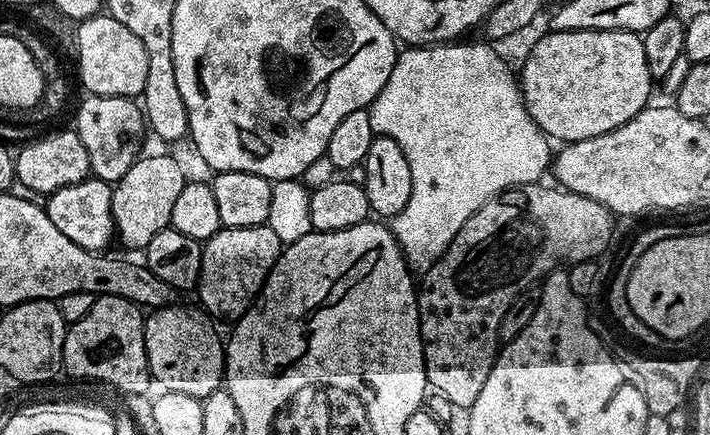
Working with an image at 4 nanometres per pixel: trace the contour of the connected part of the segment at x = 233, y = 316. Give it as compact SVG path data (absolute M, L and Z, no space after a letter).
M267 224L241 228L222 226L211 238L203 241L202 247L204 253L198 293L204 303L203 311L209 317L217 316L220 320L235 322L252 307L252 301L259 296L266 278L276 265L276 259L282 251L278 234L274 234L274 230L270 230Z

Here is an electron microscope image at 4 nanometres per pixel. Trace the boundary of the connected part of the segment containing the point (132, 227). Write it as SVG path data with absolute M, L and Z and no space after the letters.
M141 155L140 159L134 162L134 166L130 166L130 170L126 170L126 174L122 174L122 178L115 181L112 190L112 217L116 223L118 240L128 248L144 249L150 242L150 238L154 238L154 234L171 225L174 201L178 199L178 194L182 194L184 183L186 183L184 168L174 157Z

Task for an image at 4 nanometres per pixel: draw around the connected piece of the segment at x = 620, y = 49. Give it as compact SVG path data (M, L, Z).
M610 30L549 31L528 52L524 69L518 72L520 92L530 118L553 141L571 142L606 134L634 118L643 108L649 107L648 95L654 81L646 66L644 41L634 32Z

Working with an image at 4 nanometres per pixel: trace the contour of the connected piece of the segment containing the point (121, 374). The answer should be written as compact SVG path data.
M97 295L90 314L64 333L63 371L84 380L113 384L120 392L144 392L150 385L144 322L146 316L126 298Z

